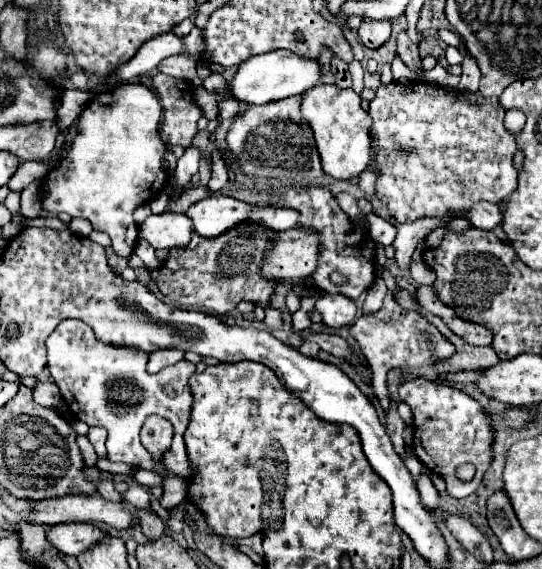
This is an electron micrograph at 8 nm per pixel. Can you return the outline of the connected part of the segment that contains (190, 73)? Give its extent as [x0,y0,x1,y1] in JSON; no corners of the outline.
[158,56,198,82]

